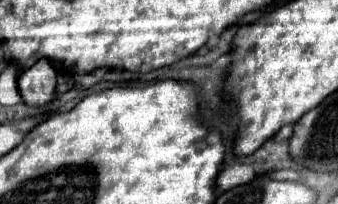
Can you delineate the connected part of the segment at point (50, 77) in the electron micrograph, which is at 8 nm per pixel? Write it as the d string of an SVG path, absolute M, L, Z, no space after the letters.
M41 58L37 64L23 70L17 78L23 102L29 106L43 106L51 102L55 84L57 84L55 70L47 58Z

